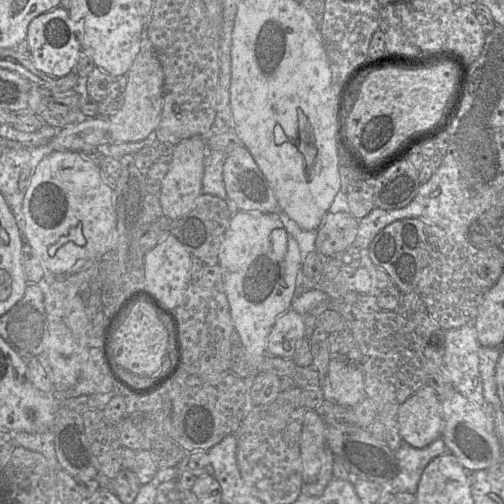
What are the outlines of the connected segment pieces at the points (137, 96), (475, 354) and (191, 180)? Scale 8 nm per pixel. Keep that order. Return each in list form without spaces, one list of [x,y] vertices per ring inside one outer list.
[[[144,30],[139,51],[126,76],[127,85],[120,110],[110,118],[89,118],[60,128],[56,136],[48,143],[51,151],[79,152],[86,147],[141,141],[152,135],[159,123],[163,108],[164,74],[152,43]]]
[[[474,324],[445,331],[443,363],[454,390],[482,407],[486,415],[494,415],[486,402],[479,370],[479,344]]]
[[[192,136],[173,146],[169,169],[162,181],[162,186],[158,194],[163,215],[170,220],[180,218],[189,213],[196,199],[203,193],[204,161],[207,153],[210,152],[207,137]]]

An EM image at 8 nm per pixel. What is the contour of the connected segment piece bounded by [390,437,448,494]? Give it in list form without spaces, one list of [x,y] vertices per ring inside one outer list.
[[[442,437],[423,448],[416,448],[403,443],[395,451],[398,461],[398,472],[390,482],[391,488],[397,492],[416,494],[418,483],[426,466],[436,457],[448,452]]]

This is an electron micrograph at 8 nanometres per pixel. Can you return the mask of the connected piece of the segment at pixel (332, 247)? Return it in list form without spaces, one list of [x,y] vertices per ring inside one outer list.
[[[328,212],[317,229],[316,251],[326,257],[333,257],[346,250],[354,244],[358,226],[359,220],[350,212]]]

